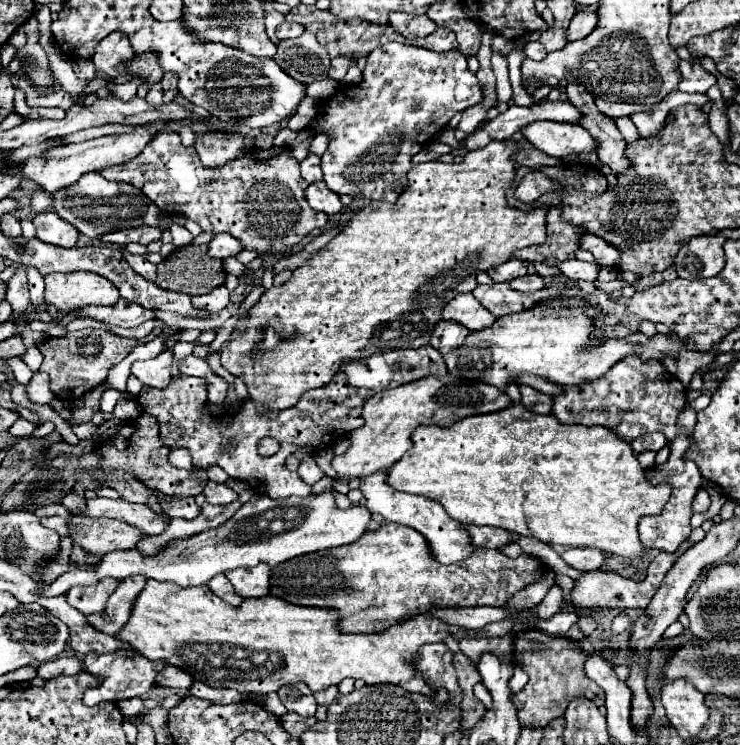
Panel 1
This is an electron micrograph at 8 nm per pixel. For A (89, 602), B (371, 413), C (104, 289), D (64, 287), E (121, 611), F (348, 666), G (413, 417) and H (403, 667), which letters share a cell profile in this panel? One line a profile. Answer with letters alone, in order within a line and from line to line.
A
B G
C D
E
F H

